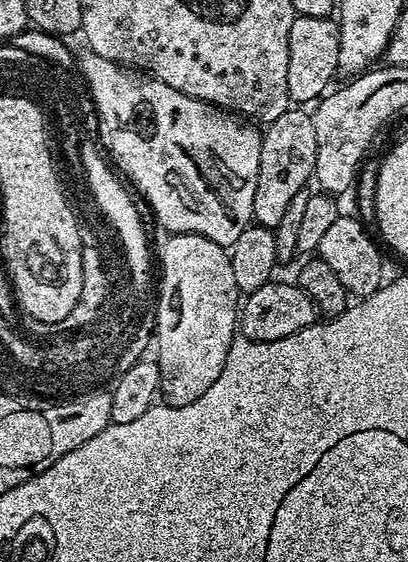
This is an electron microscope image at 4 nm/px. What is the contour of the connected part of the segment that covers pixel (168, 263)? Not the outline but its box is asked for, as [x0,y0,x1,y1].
[155,232,239,406]

